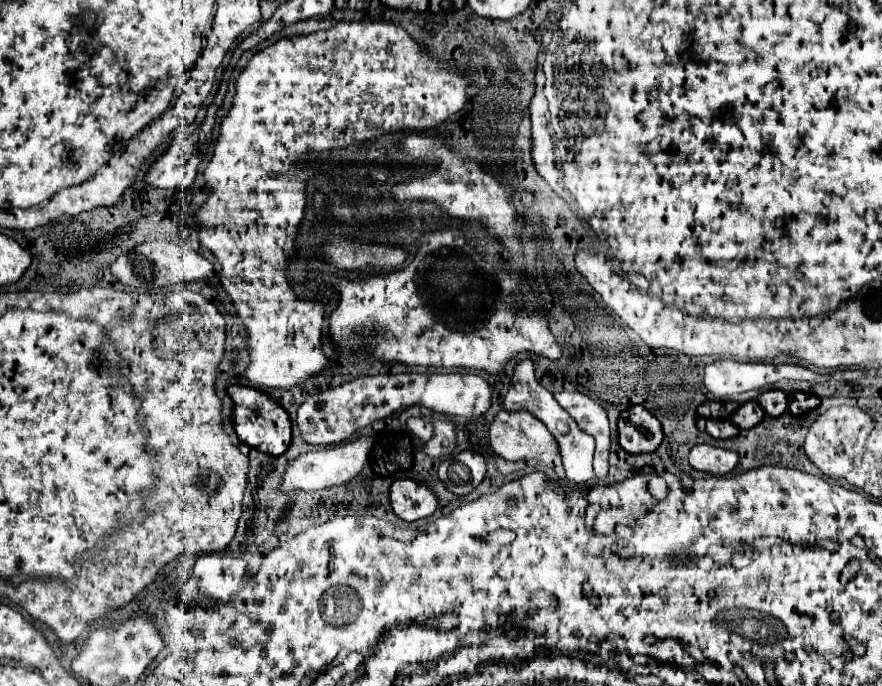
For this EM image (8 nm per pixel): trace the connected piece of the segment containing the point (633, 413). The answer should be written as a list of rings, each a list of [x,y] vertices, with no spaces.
[[[630,406],[618,418],[618,442],[628,454],[654,452],[662,442],[660,422],[646,408]]]

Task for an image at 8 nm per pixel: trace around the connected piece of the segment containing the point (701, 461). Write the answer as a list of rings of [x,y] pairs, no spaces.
[[[698,444],[690,450],[690,466],[708,474],[728,474],[738,464],[738,454],[732,450]]]

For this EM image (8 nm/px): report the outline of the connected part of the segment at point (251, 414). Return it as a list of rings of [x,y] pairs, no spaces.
[[[228,386],[228,394],[232,396],[236,408],[234,408],[234,430],[238,434],[238,438],[272,456],[280,456],[288,450],[290,442],[292,442],[292,422],[288,412],[268,394],[256,390],[256,388],[248,388],[248,386]]]

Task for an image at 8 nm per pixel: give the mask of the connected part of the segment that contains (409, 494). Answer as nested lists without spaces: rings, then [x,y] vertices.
[[[402,478],[390,488],[390,506],[398,518],[414,522],[430,516],[436,510],[436,496],[424,484]]]

